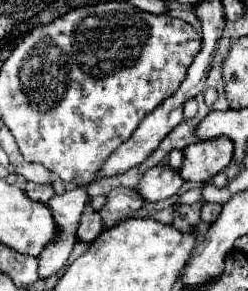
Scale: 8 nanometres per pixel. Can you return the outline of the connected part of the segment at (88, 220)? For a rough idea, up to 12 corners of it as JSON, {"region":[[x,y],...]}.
{"region":[[87,202],[79,230],[81,242],[93,242],[101,234],[99,212]]}

